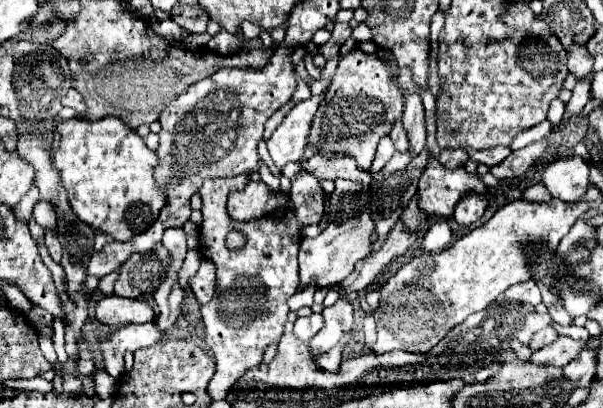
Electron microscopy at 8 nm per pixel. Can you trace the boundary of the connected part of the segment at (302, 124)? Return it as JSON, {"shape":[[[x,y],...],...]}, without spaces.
{"shape":[[[323,94],[311,96],[309,100],[295,104],[291,108],[291,112],[285,116],[285,120],[281,122],[281,126],[267,140],[271,160],[279,170],[287,162],[301,160],[303,150],[307,146],[311,120],[313,120],[313,114],[317,112],[317,106],[321,104],[321,100],[323,100]]]}

